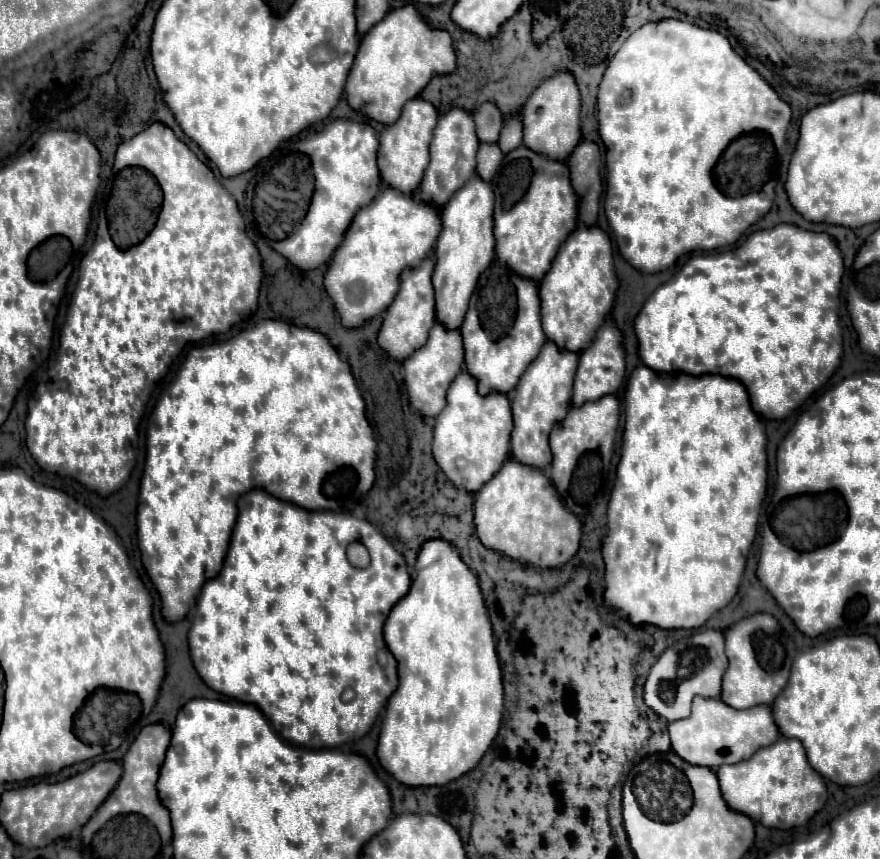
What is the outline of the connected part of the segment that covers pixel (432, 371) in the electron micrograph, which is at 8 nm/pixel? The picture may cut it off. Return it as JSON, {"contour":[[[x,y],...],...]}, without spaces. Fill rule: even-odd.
{"contour":[[[434,324],[424,348],[418,348],[408,360],[404,360],[404,386],[408,392],[408,402],[424,418],[436,418],[446,404],[446,390],[452,380],[462,372],[464,348],[458,330],[444,330],[442,324]]]}

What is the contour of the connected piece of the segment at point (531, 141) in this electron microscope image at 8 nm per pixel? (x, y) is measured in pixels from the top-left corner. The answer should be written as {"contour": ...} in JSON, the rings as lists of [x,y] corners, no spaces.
{"contour":[[[558,74],[544,80],[528,98],[522,108],[522,142],[536,154],[548,156],[550,160],[566,162],[574,148],[580,144],[580,92],[570,74]]]}

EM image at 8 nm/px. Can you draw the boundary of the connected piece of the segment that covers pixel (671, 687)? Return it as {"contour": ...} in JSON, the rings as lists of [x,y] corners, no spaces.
{"contour":[[[704,630],[690,636],[688,650],[676,650],[674,646],[664,650],[652,664],[644,684],[644,704],[668,722],[676,722],[690,716],[690,704],[694,696],[718,698],[722,686],[722,674],[728,666],[724,656],[724,634],[718,630]]]}

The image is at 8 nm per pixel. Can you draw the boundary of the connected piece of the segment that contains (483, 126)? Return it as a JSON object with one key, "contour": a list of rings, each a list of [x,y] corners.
{"contour":[[[486,102],[476,110],[474,124],[476,124],[478,140],[486,142],[486,144],[494,144],[494,142],[498,142],[498,134],[502,130],[504,120],[502,120],[500,110],[494,104]]]}

